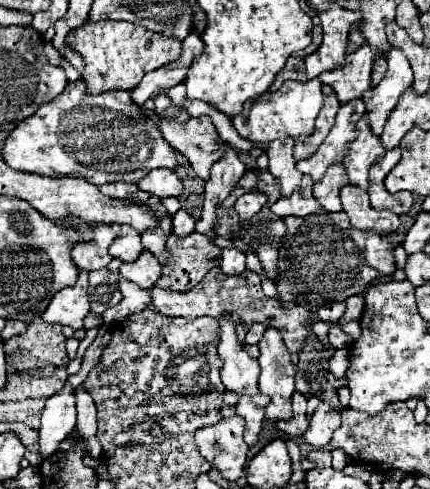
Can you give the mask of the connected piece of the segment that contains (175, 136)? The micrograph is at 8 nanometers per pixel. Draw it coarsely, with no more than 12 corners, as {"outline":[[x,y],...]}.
{"outline":[[208,115],[184,125],[160,119],[162,137],[206,181],[224,155]]}

